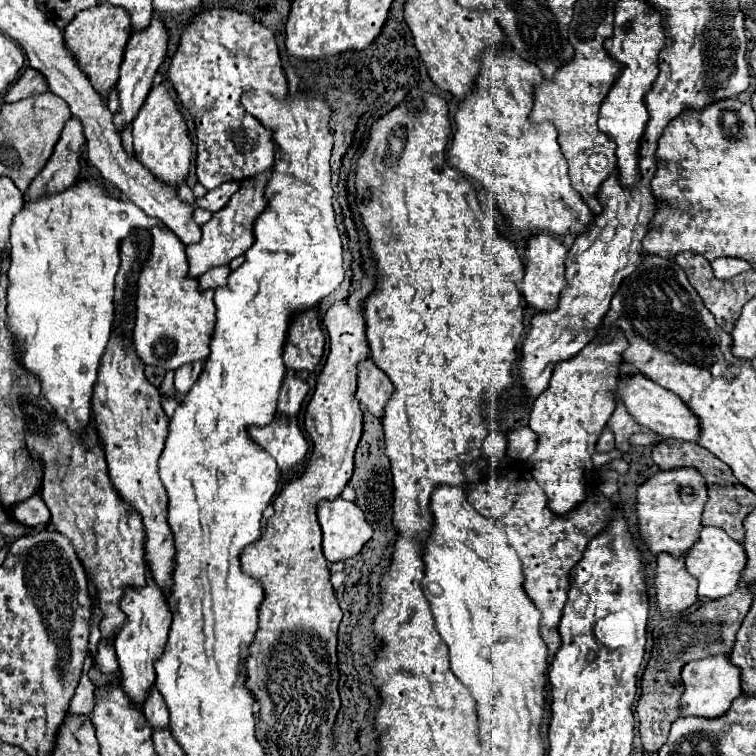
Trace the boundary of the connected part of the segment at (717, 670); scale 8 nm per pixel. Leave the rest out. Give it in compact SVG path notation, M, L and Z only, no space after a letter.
M710 656L702 660L688 662L682 668L684 692L680 698L680 718L698 716L698 718L720 718L728 712L734 698L742 694L740 670L730 662L730 656Z

